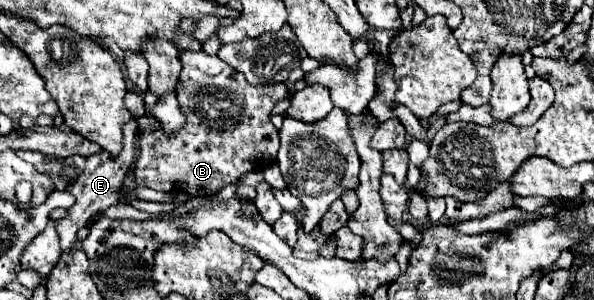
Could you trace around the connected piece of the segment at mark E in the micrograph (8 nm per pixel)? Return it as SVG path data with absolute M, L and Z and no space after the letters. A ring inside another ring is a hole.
M130 120L124 126L124 148L122 152L112 158L112 154L92 154L86 158L86 166L80 172L80 176L76 178L76 184L72 186L72 194L76 198L76 204L72 208L68 208L66 216L56 220L56 232L60 236L60 248L62 252L68 252L72 248L72 244L76 242L76 232L86 226L90 222L90 218L98 212L98 210L106 210L112 204L118 204L124 200L122 194L122 182L126 178L126 172L130 170L132 162L134 162L134 152L136 152L136 120Z

